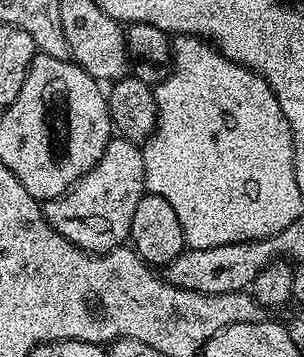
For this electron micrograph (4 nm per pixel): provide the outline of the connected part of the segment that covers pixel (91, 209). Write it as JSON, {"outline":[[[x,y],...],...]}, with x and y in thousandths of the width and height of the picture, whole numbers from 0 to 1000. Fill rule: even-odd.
{"outline":[[[359,389],[342,437],[214,546],[141,560],[158,627],[273,703],[339,709],[398,689],[431,661],[441,585],[480,543],[474,426],[421,389]]]}

